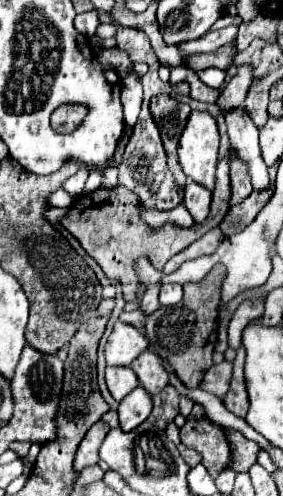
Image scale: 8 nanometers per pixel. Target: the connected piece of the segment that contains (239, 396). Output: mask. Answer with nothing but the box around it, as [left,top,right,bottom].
[223,350,249,418]

